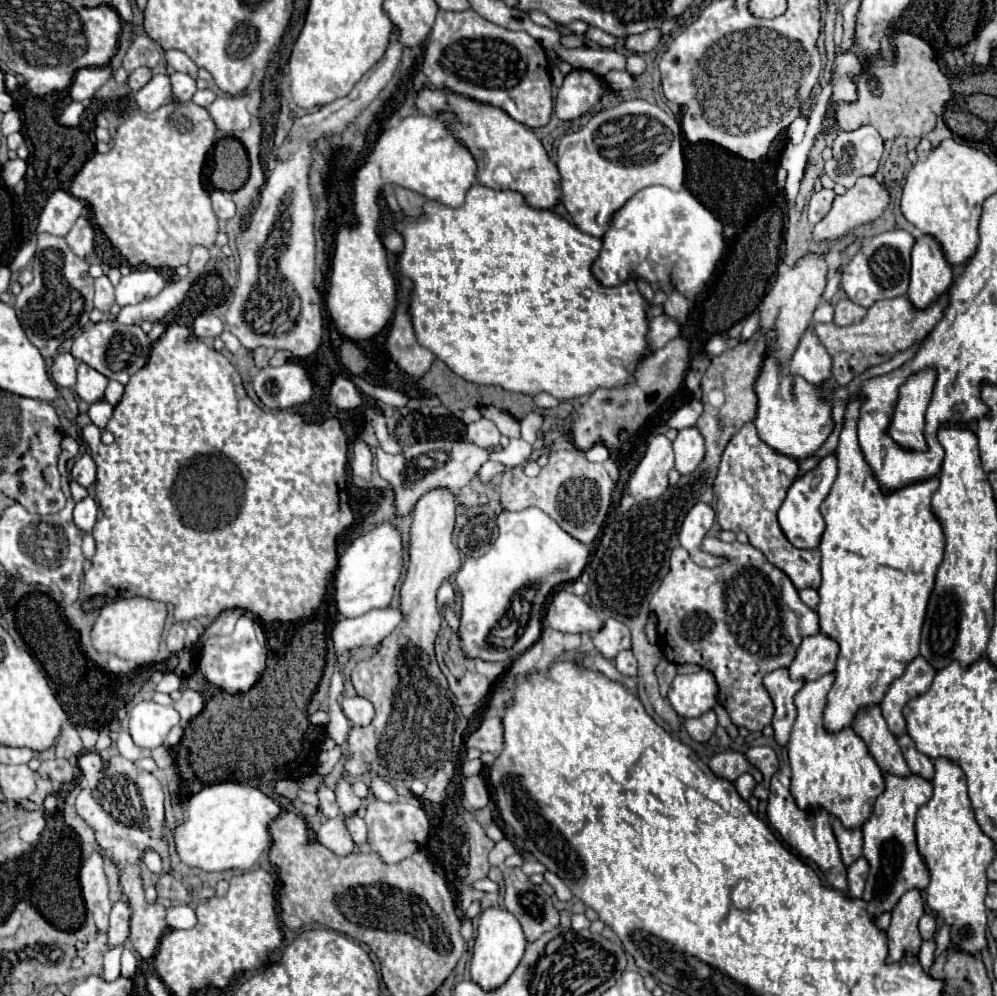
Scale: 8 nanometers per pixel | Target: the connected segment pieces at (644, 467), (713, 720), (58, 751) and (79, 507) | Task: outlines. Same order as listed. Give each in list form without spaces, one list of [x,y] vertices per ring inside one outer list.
[[[665,435],[647,441],[647,449],[627,481],[627,493],[639,503],[661,497],[667,489],[667,473],[673,469],[673,449]]]
[[[707,711],[703,713],[701,717],[695,717],[695,719],[685,719],[683,721],[683,727],[685,731],[689,733],[689,737],[693,741],[699,741],[699,743],[705,743],[709,741],[709,737],[713,735],[715,727],[717,727],[717,717],[713,711]]]
[[[65,723],[61,729],[61,735],[57,739],[57,745],[55,745],[55,755],[63,757],[63,759],[77,759],[83,751],[85,749],[83,749],[77,729],[71,723]]]
[[[85,497],[81,503],[77,503],[77,505],[75,505],[73,521],[75,521],[77,529],[81,529],[81,533],[83,533],[83,535],[93,531],[95,519],[97,519],[97,503],[95,503],[95,499]]]

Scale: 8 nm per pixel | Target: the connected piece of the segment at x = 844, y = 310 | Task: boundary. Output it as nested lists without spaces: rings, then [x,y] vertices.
[[[841,299],[839,303],[837,303],[837,307],[835,307],[835,323],[837,325],[853,325],[853,323],[857,323],[857,321],[861,321],[863,317],[865,317],[865,313],[867,313],[867,309],[865,307],[861,307],[861,305],[857,305],[857,303],[853,303],[853,301],[849,301],[849,299]]]

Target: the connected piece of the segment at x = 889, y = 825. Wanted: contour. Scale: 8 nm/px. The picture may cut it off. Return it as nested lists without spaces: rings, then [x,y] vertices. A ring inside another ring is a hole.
[[[885,775],[885,793],[877,797],[871,819],[861,827],[863,831],[863,857],[869,861],[869,877],[865,883],[863,901],[867,903],[867,913],[877,921],[883,913],[891,913],[897,901],[909,891],[923,891],[929,883],[929,873],[923,857],[917,851],[915,841],[915,817],[919,807],[923,807],[933,795],[933,785],[919,777],[895,777]]]

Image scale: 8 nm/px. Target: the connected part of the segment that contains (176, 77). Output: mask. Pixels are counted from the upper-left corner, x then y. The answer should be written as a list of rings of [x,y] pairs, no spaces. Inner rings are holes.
[[[173,73],[169,79],[171,79],[171,99],[175,103],[189,101],[193,97],[193,93],[197,91],[195,79],[191,79],[185,73]]]

